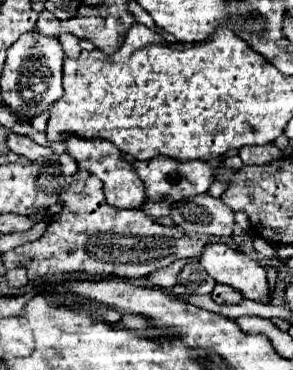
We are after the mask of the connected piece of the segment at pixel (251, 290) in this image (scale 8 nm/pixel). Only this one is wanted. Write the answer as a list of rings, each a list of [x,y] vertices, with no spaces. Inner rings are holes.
[[[208,244],[200,264],[218,284],[232,286],[248,300],[268,302],[270,286],[266,270],[250,256],[244,256],[224,244]]]

